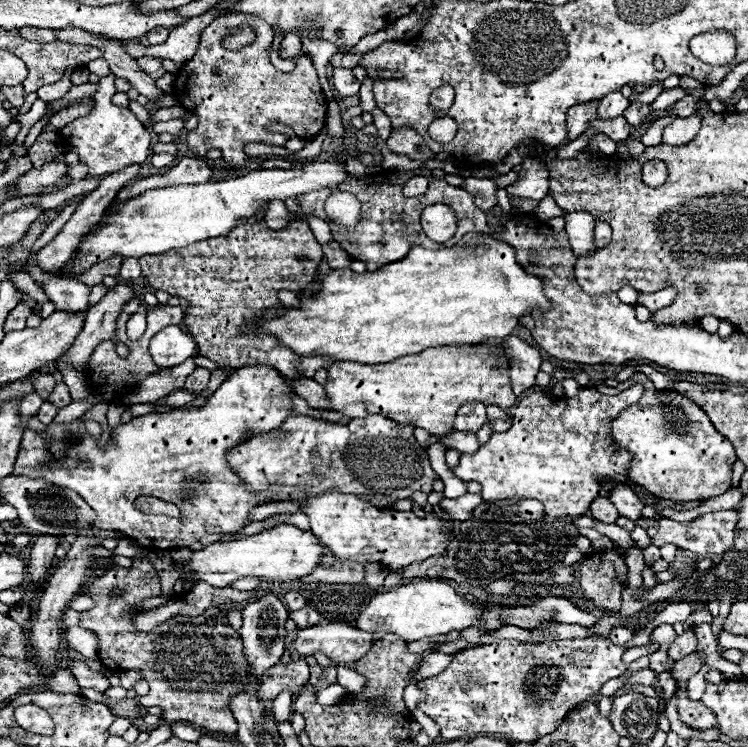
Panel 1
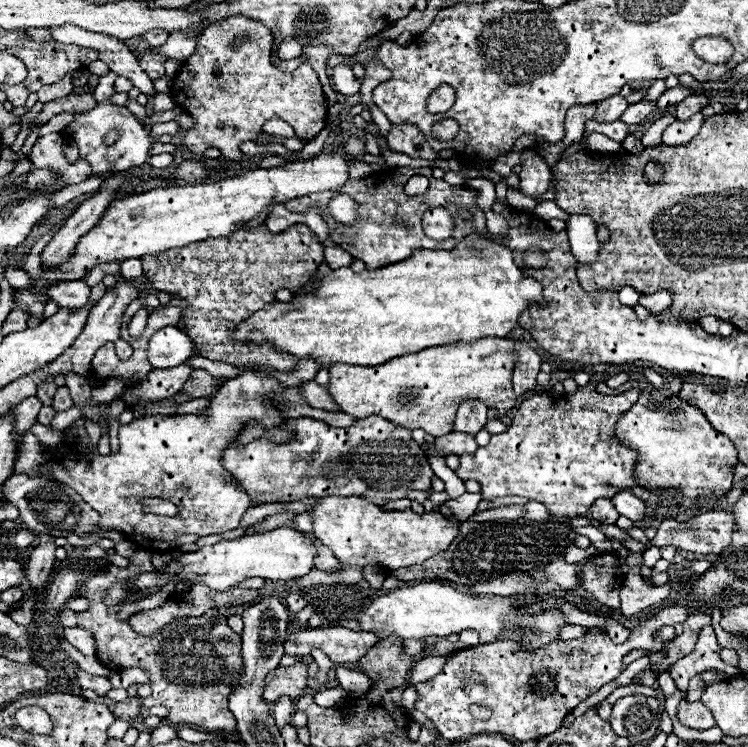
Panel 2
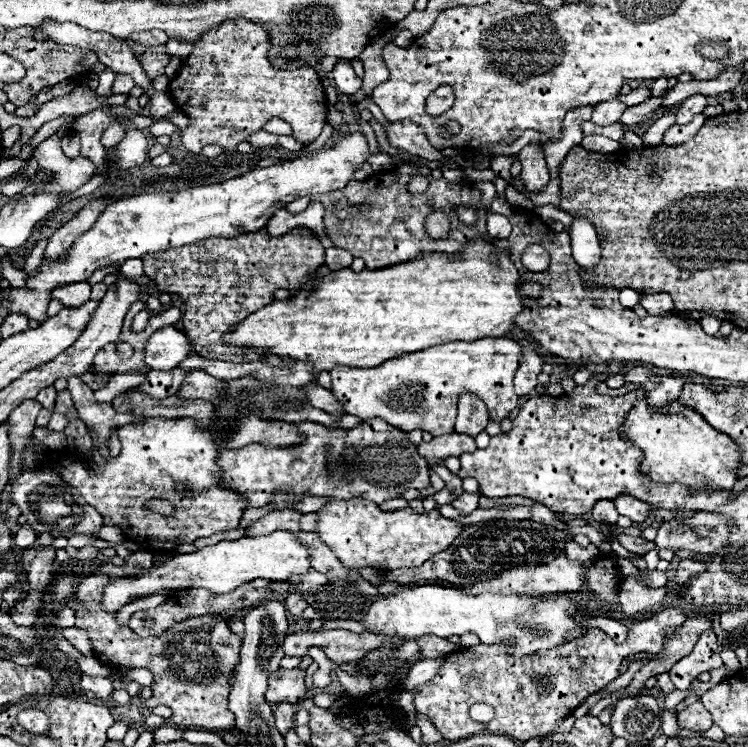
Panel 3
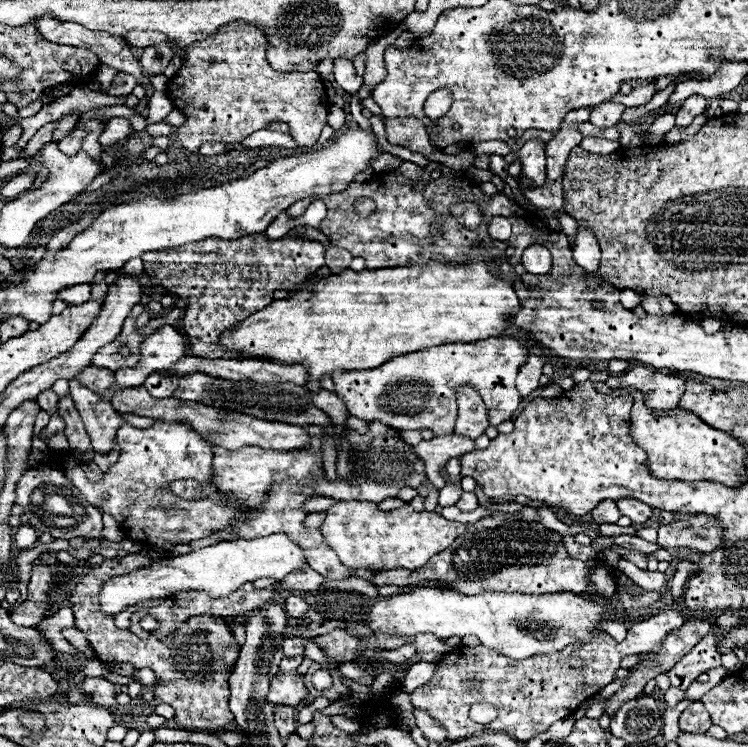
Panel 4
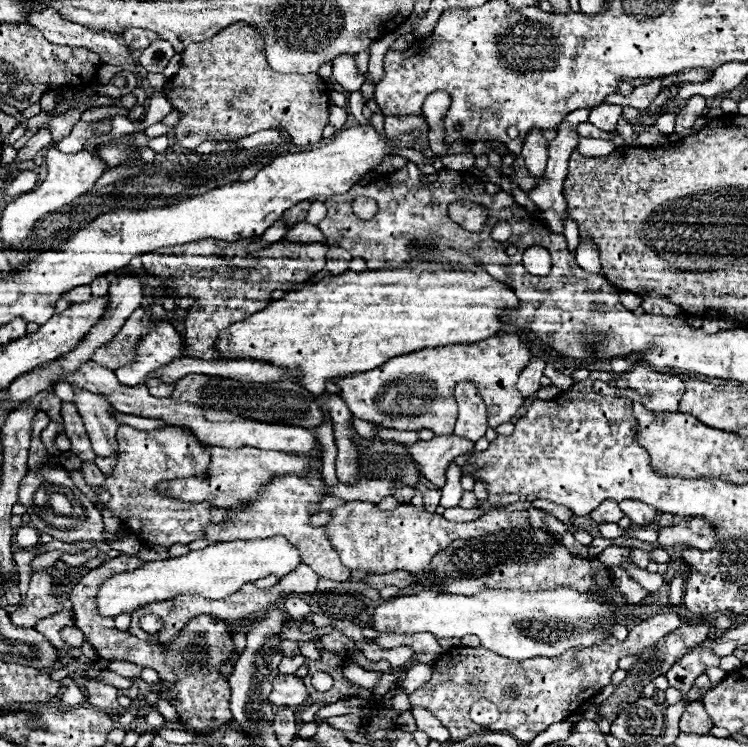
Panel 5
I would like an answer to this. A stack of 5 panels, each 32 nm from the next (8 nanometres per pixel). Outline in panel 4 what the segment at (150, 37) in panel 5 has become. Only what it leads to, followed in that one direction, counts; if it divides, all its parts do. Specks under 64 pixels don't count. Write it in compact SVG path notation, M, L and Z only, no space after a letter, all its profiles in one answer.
M130 30L124 40L134 48L146 48L156 42L164 42L164 36L160 32L148 32L148 30Z

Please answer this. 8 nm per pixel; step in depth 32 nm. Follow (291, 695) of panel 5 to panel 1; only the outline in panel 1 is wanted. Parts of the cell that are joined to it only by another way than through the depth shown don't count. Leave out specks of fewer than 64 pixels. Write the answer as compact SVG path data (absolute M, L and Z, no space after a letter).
M296 660L292 664L282 664L278 662L276 668L270 668L262 678L260 678L260 700L274 700L280 692L294 688L296 686L296 696L302 692L310 676L308 664L304 660Z

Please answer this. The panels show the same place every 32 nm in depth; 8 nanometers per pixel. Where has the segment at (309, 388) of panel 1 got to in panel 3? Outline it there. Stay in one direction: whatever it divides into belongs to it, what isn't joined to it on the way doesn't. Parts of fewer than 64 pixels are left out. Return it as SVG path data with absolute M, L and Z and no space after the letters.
M312 384L310 386L304 386L304 388L306 388L308 400L310 400L312 406L316 406L316 408L328 412L328 414L332 414L334 418L340 418L340 416L346 414L344 412L344 406L336 400L336 396L330 390L326 390L322 386L312 386Z

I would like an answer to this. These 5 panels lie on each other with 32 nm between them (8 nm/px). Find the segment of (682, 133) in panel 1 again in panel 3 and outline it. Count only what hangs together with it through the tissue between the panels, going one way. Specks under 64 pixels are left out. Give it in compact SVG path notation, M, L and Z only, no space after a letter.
M698 114L694 116L694 120L690 124L674 124L666 134L664 134L664 144L682 144L682 142L688 142L700 128L702 124L706 122L706 116L704 114Z

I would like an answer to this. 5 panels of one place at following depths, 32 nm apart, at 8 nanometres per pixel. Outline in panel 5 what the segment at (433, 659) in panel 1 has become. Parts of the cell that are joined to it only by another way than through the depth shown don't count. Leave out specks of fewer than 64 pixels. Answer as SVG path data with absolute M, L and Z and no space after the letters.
M416 664L410 670L406 670L406 678L402 680L402 690L406 694L412 694L416 688L420 688L424 682L430 680L432 674L432 666L430 664Z

